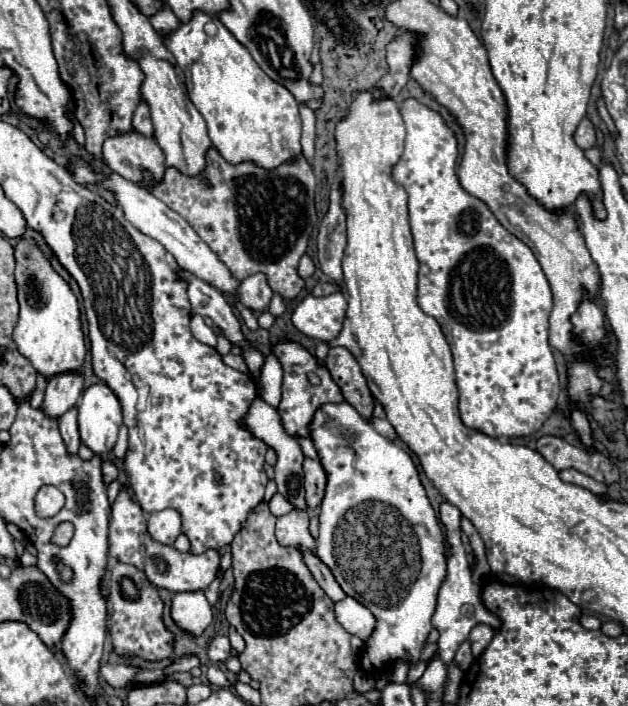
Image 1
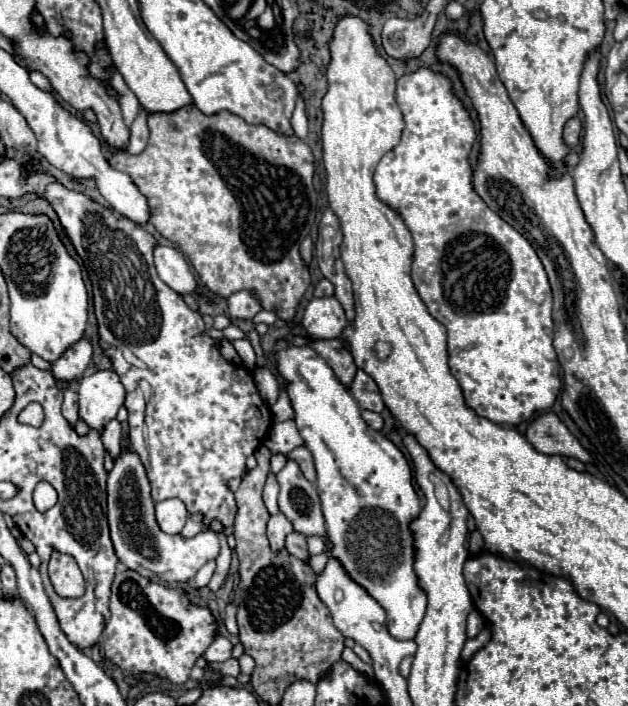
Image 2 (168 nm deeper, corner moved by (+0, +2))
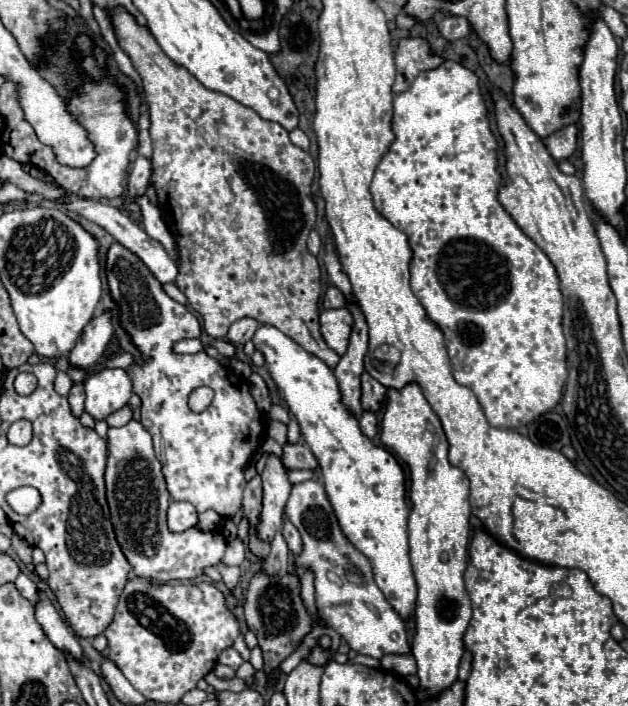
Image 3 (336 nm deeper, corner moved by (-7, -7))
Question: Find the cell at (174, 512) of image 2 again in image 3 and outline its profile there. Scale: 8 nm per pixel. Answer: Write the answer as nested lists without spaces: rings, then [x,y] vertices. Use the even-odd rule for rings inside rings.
[[[172,502],[168,508],[168,528],[172,532],[184,532],[198,524],[198,512],[190,502]]]

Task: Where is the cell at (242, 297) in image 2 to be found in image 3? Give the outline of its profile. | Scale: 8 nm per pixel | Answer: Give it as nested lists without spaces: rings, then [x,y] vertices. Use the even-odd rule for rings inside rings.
[[[252,318],[236,320],[236,322],[230,326],[226,340],[228,340],[230,344],[246,344],[246,342],[254,336],[254,332],[256,332],[258,326],[260,326],[260,324],[258,324],[256,320],[252,320]]]

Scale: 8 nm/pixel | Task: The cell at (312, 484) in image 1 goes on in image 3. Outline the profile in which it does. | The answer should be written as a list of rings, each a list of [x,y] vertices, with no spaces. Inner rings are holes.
[[[286,442],[282,446],[282,464],[286,470],[310,470],[318,466],[312,450],[304,442]]]

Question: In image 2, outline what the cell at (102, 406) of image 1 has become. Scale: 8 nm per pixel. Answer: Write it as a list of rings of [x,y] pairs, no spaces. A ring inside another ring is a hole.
[[[95,371],[79,381],[79,417],[91,427],[101,431],[117,411],[123,407],[125,389],[115,371]]]

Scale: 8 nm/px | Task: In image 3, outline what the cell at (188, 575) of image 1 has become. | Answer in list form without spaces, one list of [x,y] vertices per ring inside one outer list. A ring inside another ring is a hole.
[[[130,420],[126,426],[108,428],[108,462],[106,462],[106,498],[110,506],[112,526],[118,544],[132,564],[136,574],[146,580],[196,580],[204,574],[206,566],[216,566],[226,550],[226,540],[220,530],[202,532],[200,528],[188,528],[180,534],[170,532],[166,526],[166,510],[170,506],[170,494],[166,490],[162,466],[154,456],[152,438],[138,420]]]

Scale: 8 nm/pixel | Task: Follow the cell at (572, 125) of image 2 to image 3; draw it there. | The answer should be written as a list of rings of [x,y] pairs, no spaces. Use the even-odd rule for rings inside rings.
[[[568,124],[568,126],[552,132],[550,136],[542,138],[542,142],[554,160],[568,158],[576,150],[576,126]]]

